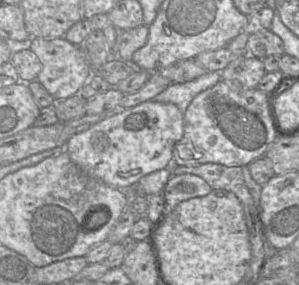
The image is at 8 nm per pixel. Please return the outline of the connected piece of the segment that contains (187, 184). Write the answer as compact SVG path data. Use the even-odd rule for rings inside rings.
M190 173L171 176L164 187L164 208L162 216L170 214L182 201L208 195L212 191L201 177Z

